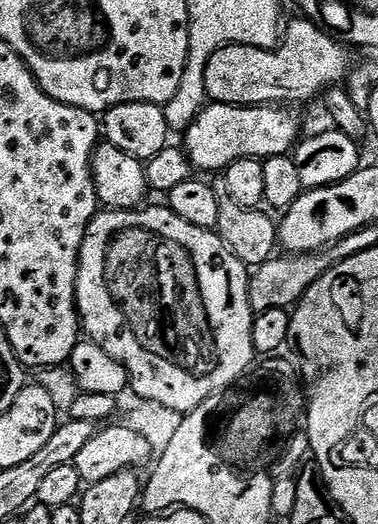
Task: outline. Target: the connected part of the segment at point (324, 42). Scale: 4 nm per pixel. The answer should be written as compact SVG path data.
M296 16L275 49L224 46L204 67L204 88L212 102L227 106L270 106L319 99L329 86L343 83L354 66L353 51L317 23Z

